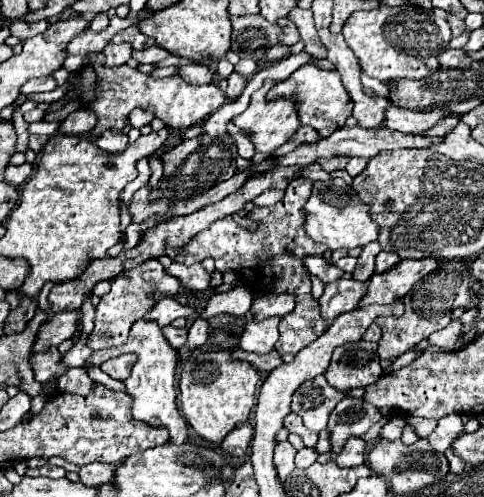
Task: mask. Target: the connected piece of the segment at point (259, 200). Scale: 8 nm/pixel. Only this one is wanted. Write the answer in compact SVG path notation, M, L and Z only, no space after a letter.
M270 189L263 192L257 198L254 199L253 203L256 206L271 206L282 200L285 192L277 189Z

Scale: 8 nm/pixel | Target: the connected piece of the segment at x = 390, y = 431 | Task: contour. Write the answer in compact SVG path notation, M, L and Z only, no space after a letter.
M391 417L383 427L381 427L381 433L379 437L381 439L399 439L401 433L403 433L403 427L407 425L407 421L403 417Z

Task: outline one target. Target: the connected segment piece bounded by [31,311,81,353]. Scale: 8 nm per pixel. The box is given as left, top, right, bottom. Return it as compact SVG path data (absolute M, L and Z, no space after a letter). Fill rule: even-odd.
M79 311L55 313L51 319L47 319L39 327L39 333L35 337L35 343L33 343L31 353L43 353L43 351L47 351L51 347L57 347L65 339L71 339L73 333L77 331L79 317L81 317Z

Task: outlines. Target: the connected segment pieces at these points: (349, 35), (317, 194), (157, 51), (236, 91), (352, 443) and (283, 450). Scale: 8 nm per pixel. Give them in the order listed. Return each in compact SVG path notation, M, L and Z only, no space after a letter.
M377 7L373 11L355 11L347 23L343 25L343 37L355 57L361 63L365 75L375 77L379 81L387 79L423 79L431 75L439 67L439 55L449 47L451 29L443 17L437 17L433 9L401 9L401 7Z
M343 179L315 181L313 193L303 205L303 213L307 235L317 243L325 243L331 251L341 247L353 249L357 245L367 245L369 241L377 239L377 227L367 213L367 205L363 205L359 195L355 195L353 187L347 185Z
M155 45L151 49L143 49L143 51L133 51L133 59L137 59L139 63L153 63L155 65L167 57L169 57L169 51L159 45Z
M231 73L229 75L229 79L227 79L227 83L229 83L229 87L227 87L227 97L229 97L229 101L235 101L239 95L241 95L241 91L243 91L243 87L245 87L245 83L247 83L247 79L245 77L241 77L241 75L237 75L237 73Z
M361 437L349 439L347 447L343 447L343 451L335 457L339 467L355 467L365 463L365 441Z
M283 441L283 443L277 443L275 447L275 467L277 467L277 473L279 473L279 479L285 481L287 475L295 469L295 463L293 463L293 457L295 457L297 449L289 443L289 441Z

